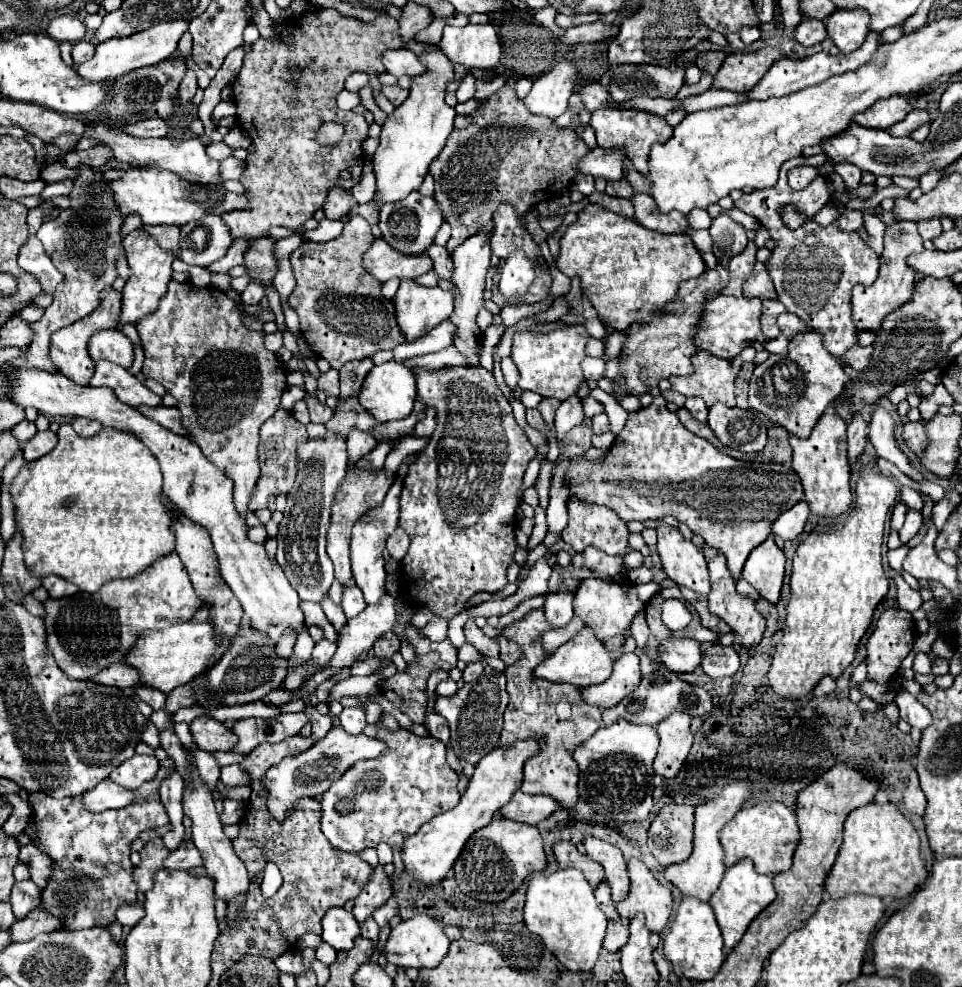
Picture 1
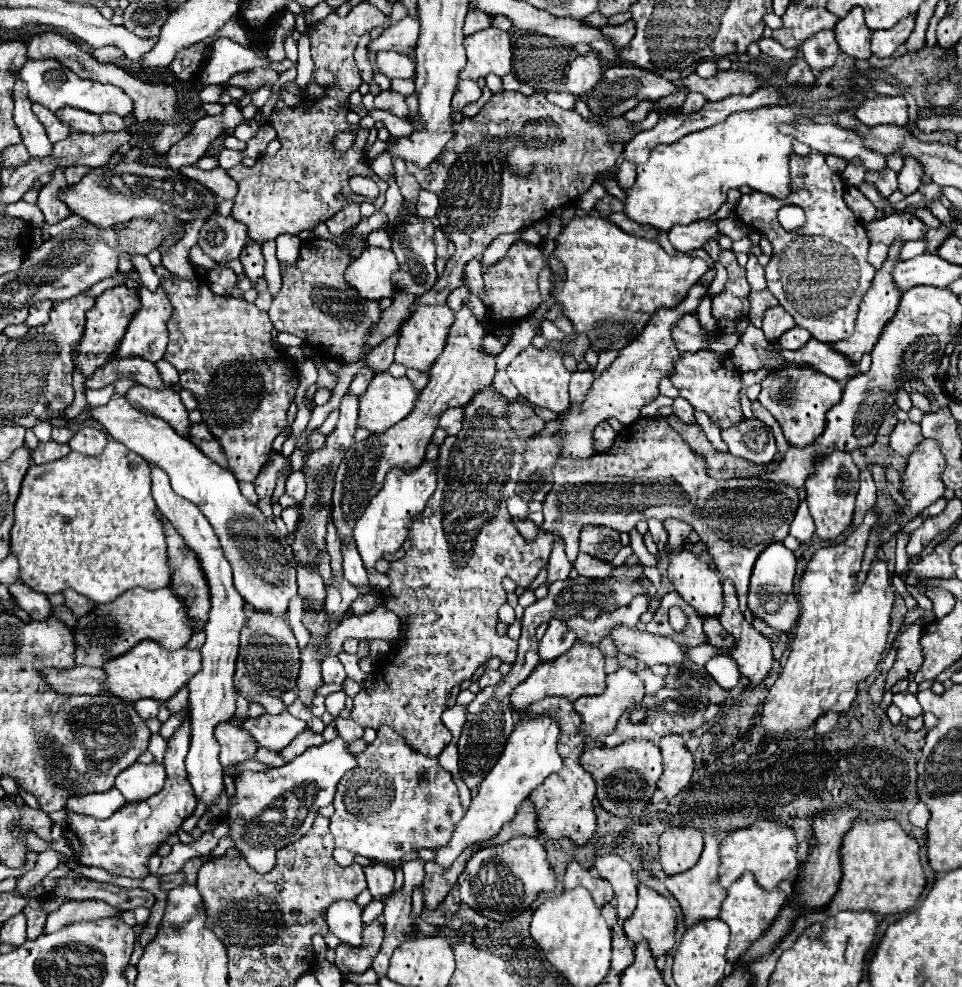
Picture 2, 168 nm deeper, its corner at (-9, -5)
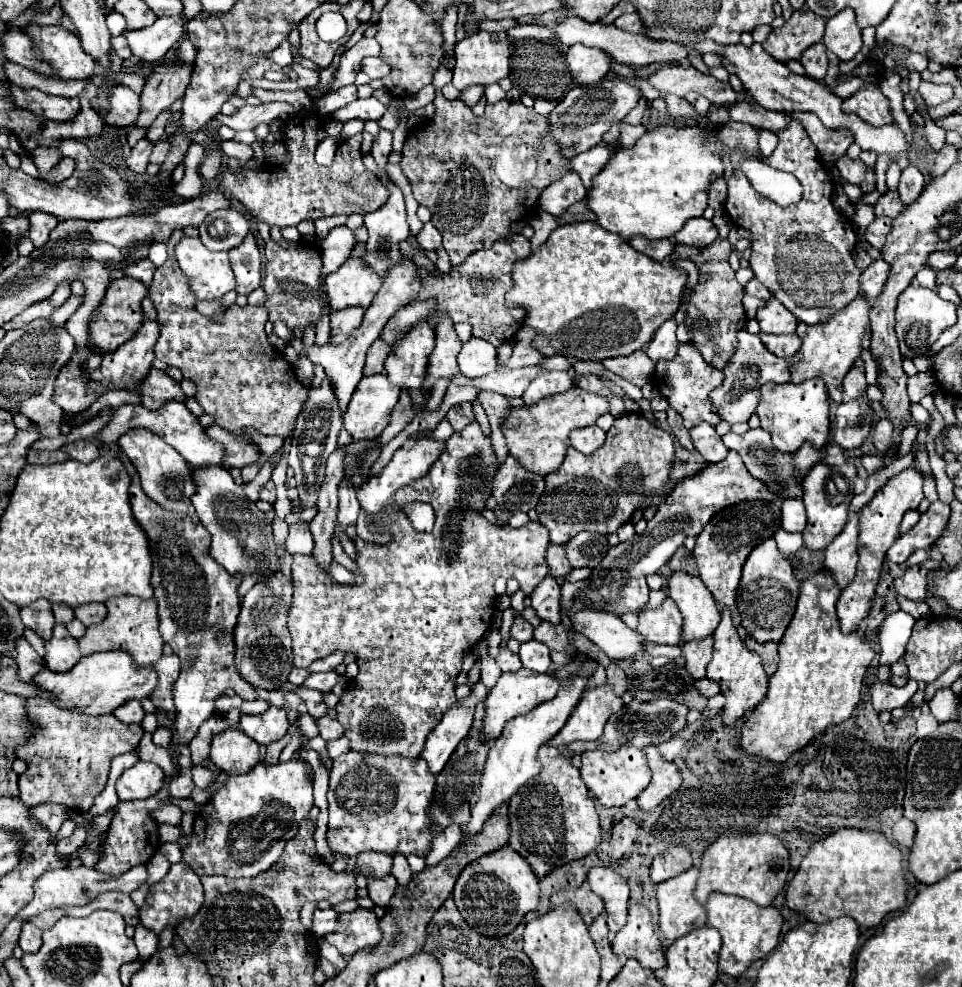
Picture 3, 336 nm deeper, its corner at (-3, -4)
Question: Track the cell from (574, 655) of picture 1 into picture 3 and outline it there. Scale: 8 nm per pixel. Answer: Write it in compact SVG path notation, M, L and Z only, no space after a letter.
M520 668L518 672L508 672L508 674L502 674L496 682L496 686L488 692L484 704L484 734L488 734L488 738L496 740L500 738L502 730L504 730L504 724L508 720L512 720L514 716L520 716L520 714L528 714L534 706L538 706L540 702L546 702L550 698L556 696L560 688L560 680L546 672L546 674L534 674L530 670L524 670Z

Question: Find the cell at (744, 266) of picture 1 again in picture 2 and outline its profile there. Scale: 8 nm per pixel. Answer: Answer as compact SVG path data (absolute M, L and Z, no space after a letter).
M740 271L738 277L730 279L720 295L712 299L712 315L718 319L722 315L732 317L732 319L742 319L748 317L750 303L748 303L748 283L746 275Z

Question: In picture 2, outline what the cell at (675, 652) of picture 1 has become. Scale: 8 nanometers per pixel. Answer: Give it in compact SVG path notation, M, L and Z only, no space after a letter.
M616 627L612 631L612 639L618 645L618 651L634 655L638 661L644 661L648 667L652 665L680 665L686 661L686 647L674 643L672 639L650 635L640 629Z

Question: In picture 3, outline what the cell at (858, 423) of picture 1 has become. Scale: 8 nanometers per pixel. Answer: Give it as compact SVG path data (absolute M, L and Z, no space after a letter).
M860 512L850 514L842 534L826 548L824 570L828 570L828 574L834 576L834 582L840 590L844 590L844 586L848 586L848 582L852 582L852 578L856 576L858 518L860 518Z

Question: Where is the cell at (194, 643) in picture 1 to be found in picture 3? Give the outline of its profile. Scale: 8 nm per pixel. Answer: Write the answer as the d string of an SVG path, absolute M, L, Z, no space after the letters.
M120 650L82 656L82 660L72 670L62 672L62 674L42 668L32 680L36 682L36 686L48 692L50 698L56 700L60 708L70 708L88 716L112 714L118 706L122 706L128 700L148 698L158 682L156 672L152 668L136 670L132 664L132 658Z

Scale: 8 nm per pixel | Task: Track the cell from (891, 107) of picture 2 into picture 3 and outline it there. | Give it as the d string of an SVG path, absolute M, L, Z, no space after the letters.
M876 84L862 86L854 96L846 98L842 102L844 110L856 114L864 122L872 126L886 126L892 124L892 114L888 110L888 98L882 94L882 90Z

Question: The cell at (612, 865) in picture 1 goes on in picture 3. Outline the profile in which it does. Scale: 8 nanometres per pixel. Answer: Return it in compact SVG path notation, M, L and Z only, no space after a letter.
M594 866L588 872L588 884L594 894L598 894L606 904L606 922L610 934L616 934L626 924L628 914L628 896L630 888L612 868Z

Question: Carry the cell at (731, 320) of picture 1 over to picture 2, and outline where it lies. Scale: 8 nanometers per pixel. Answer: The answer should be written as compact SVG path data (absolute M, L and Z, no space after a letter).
M684 315L678 325L674 327L674 343L680 353L694 353L710 347L710 339L716 337L718 331L706 331L700 325L700 319L696 315Z

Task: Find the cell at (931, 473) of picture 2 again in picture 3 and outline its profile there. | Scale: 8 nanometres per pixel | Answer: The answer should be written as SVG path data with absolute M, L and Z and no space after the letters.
M908 468L900 472L898 476L890 478L886 486L882 486L876 496L872 498L870 504L866 504L860 512L860 546L858 546L858 570L854 582L840 594L836 602L838 610L838 620L840 620L840 630L842 634L852 634L860 628L860 622L872 608L872 600L876 596L876 586L880 580L880 570L884 564L886 550L894 544L898 538L898 528L902 522L902 516L908 510L918 508L920 500L924 498L922 494L922 474L914 468Z

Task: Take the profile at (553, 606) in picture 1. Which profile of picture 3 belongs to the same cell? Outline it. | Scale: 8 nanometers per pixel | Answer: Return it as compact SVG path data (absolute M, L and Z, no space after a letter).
M534 640L524 642L520 646L518 656L520 656L522 666L528 668L528 670L532 670L534 674L544 674L552 666L552 662L550 662L550 650L542 642L534 642Z

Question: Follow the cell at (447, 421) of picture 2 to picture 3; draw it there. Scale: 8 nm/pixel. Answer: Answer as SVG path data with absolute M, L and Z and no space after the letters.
M462 402L462 404L452 406L450 412L446 414L446 418L450 420L450 424L452 424L452 428L454 428L456 432L464 430L464 426L468 426L468 424L472 424L472 422L476 420L470 402Z

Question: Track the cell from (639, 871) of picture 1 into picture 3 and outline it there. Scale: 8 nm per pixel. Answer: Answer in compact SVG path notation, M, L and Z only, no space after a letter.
M640 904L630 906L628 922L616 934L612 942L612 950L618 956L638 960L648 970L660 970L666 966L660 944L660 932L652 922L650 912Z

